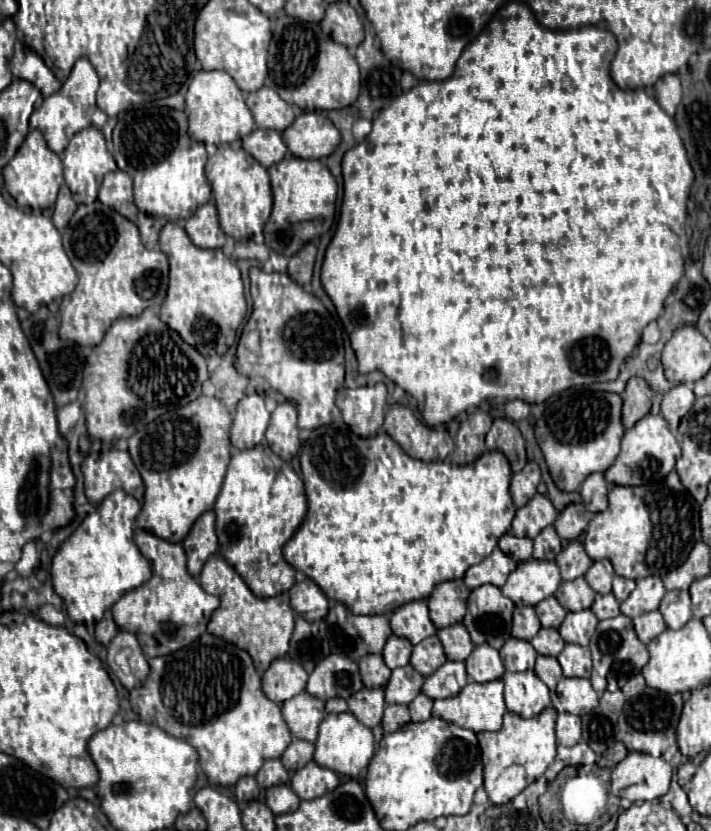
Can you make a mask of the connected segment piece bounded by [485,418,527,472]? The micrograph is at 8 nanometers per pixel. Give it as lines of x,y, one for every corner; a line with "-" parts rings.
505,418
493,420
486,435
485,444
489,450
501,450
509,458
513,472
523,470
523,466
527,464
525,440
523,440
519,428
511,420
505,420

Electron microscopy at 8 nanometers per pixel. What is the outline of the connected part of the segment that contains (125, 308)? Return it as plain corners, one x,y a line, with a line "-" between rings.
95,202
91,206
81,204
73,218
69,220
69,226
63,230
63,248
71,260
71,264
77,270
79,282
73,294
65,296
59,314
61,314
61,328
59,334
65,340
73,340
81,346
97,346
103,340
105,330
123,316
139,316
147,306
159,306
165,300
167,294
167,274
169,264
167,256
161,250
147,250
139,238
137,226
127,220
125,216
117,214
115,210
103,206
101,202

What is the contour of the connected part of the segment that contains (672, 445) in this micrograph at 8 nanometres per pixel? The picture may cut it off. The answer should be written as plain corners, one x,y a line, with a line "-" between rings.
647,414
645,418
641,418
641,422
637,422
637,426
625,430
625,436
621,440
621,452
615,458
613,466
609,466
609,470
605,472
605,480
619,486
641,486
661,480
675,468
675,460
679,454
681,448
675,436
669,432
665,418

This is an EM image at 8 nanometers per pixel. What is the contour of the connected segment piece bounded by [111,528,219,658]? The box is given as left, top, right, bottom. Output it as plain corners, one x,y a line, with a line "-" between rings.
135,528
133,540
141,550
141,554
153,566
151,568
153,576
149,582
141,584
139,588
125,592
111,606
113,620
119,626
119,630
125,630
137,636
145,656
151,656
151,658
165,656
189,646
189,642
197,640
205,632
211,614
219,606
219,598
213,594
207,594
199,586
199,582
187,572
185,552
181,544
167,542
141,528

